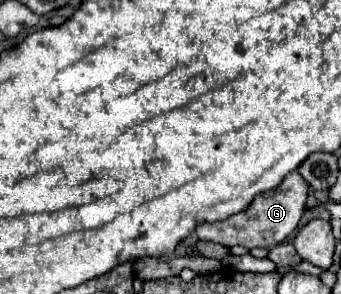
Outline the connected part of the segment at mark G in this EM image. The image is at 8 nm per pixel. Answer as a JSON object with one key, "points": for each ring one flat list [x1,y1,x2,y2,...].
{"points":[[290,172,278,188,256,196,250,208,242,210,240,214,232,214,226,220,204,222,196,228,196,234,200,240,218,242,226,248,236,246,236,244,246,246,248,250,250,248,272,248,272,246,284,242,296,230,296,226,304,214,304,208,306,208,306,196,308,196,306,180,298,172]]}

